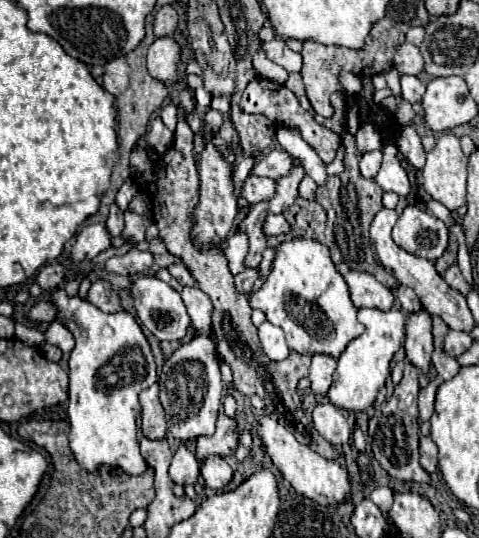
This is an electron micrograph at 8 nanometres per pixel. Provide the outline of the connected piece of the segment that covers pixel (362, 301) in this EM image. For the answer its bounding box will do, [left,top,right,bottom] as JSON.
[344,271,394,311]

